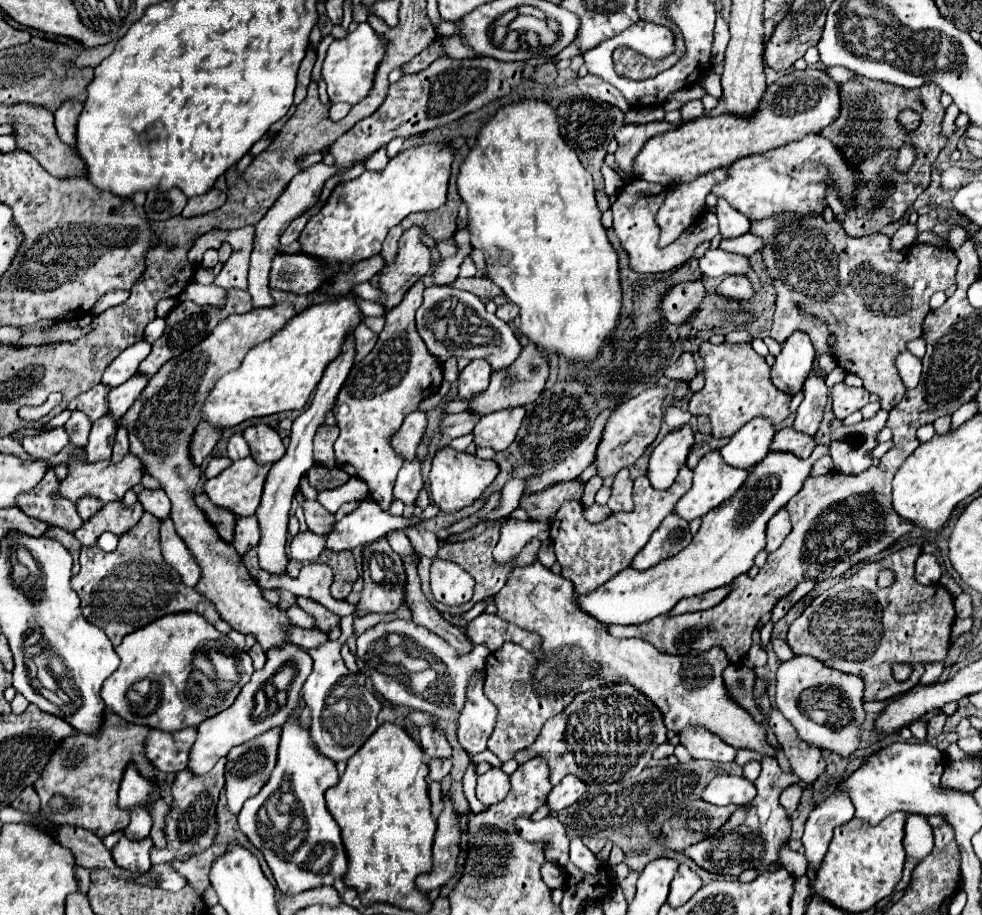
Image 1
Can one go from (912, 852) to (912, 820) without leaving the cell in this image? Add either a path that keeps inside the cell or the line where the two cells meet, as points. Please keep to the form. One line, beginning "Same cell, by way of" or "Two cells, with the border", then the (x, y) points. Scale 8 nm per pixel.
Same cell, by way of (916, 836)

